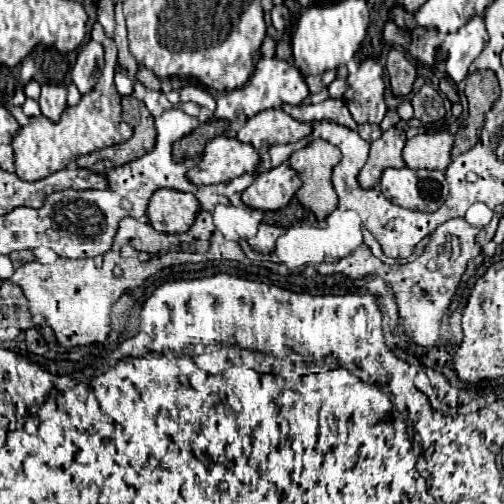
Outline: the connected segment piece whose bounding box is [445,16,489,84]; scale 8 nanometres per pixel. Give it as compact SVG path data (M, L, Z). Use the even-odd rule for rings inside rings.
M473 16L463 28L459 28L459 32L449 36L445 72L455 84L465 80L471 62L481 54L487 40L489 36L481 16Z

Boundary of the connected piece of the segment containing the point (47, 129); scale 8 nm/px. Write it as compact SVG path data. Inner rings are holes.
M99 22L93 24L91 36L103 46L105 50L105 68L101 70L101 76L91 92L87 92L77 106L67 106L59 122L51 122L45 116L29 118L29 124L19 128L19 132L13 136L13 152L15 152L15 174L21 180L35 182L41 180L61 168L65 168L69 162L73 162L77 156L103 150L107 146L125 142L131 138L131 128L121 120L121 94L115 88L113 74L115 74L115 60L117 60L117 46L111 38L105 36Z

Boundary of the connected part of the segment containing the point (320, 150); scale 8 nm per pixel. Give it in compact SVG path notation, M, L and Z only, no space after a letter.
M321 138L309 142L309 144L307 144L305 148L301 148L301 150L295 150L295 152L291 154L291 158L289 158L289 166L291 166L295 172L299 172L299 178L301 178L301 182L303 182L295 196L297 196L297 200L301 202L303 208L311 210L311 212L317 216L317 220L325 220L327 214L331 214L331 212L337 208L337 194L335 194L335 190L333 190L333 186L331 186L331 170L333 170L333 166L335 166L339 160L341 160L339 148L335 148L333 144L329 144L329 142L321 140Z

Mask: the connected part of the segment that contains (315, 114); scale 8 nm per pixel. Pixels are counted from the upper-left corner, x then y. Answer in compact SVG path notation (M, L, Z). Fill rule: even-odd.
M327 98L325 102L319 104L311 104L311 106L291 106L291 104L283 104L281 106L283 112L287 112L291 118L299 120L299 122L307 122L307 120L329 120L341 126L347 126L351 130L357 130L357 122L353 120L347 104L343 99Z

